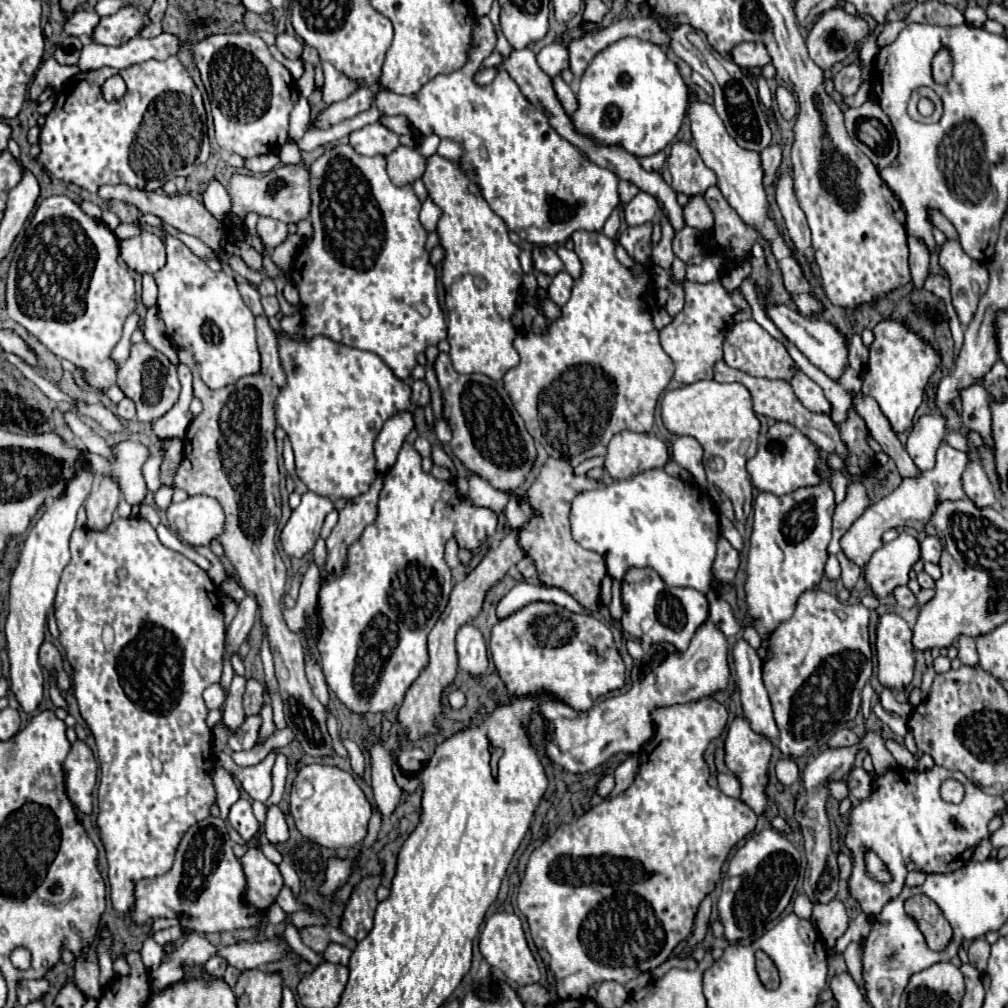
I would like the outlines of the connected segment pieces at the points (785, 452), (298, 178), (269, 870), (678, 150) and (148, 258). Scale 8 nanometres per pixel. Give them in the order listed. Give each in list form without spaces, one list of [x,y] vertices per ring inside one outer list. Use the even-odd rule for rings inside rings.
[[[774,422],[768,428],[768,438],[770,440],[760,442],[756,456],[748,460],[750,478],[758,490],[784,496],[798,488],[820,484],[820,472],[822,472],[820,452],[812,444],[812,440],[808,440],[806,434],[802,434],[796,426],[788,422]]]
[[[278,166],[264,176],[242,178],[232,176],[228,194],[232,198],[232,212],[256,212],[258,216],[270,216],[286,224],[308,218],[308,170],[302,166]]]
[[[248,848],[248,852],[240,858],[240,864],[248,878],[246,900],[252,902],[260,912],[268,910],[282,888],[278,866],[272,864],[258,848]]]
[[[676,142],[668,156],[672,174],[672,190],[686,196],[704,196],[710,186],[716,186],[716,174],[704,166],[698,150],[690,144]]]
[[[140,232],[138,236],[120,242],[120,256],[128,268],[140,274],[154,274],[166,264],[166,246],[160,236]]]

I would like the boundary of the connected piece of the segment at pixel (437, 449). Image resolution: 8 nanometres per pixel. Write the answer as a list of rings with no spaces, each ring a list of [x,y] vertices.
[[[432,444],[432,460],[434,460],[434,464],[448,466],[448,468],[452,468],[452,470],[454,470],[452,460],[446,456],[446,452],[442,450],[442,446],[438,446],[438,444]]]

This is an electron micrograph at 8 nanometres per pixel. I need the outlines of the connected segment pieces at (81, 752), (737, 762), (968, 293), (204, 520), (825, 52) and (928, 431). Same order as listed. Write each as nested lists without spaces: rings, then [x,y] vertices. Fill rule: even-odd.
[[[84,742],[72,744],[64,762],[66,794],[70,802],[84,814],[92,812],[92,792],[96,786],[96,760]]]
[[[736,718],[730,728],[728,728],[728,738],[726,738],[726,766],[740,778],[742,784],[742,796],[740,800],[746,802],[756,814],[762,814],[766,810],[766,768],[772,756],[772,742],[768,742],[764,736],[756,734],[750,730],[746,718]]]
[[[958,240],[944,242],[938,254],[938,262],[950,278],[952,306],[960,322],[966,326],[976,312],[978,300],[988,288],[988,270],[984,264],[968,258],[964,250],[960,250]]]
[[[196,496],[196,498],[186,498],[184,502],[172,502],[166,510],[166,516],[170,528],[176,530],[180,540],[192,546],[208,546],[210,540],[216,538],[224,528],[224,512],[220,510],[220,504],[208,496]]]
[[[834,8],[814,22],[806,46],[810,56],[814,54],[814,62],[820,62],[818,66],[834,66],[854,54],[866,34],[868,24],[862,18]]]
[[[938,414],[922,416],[914,424],[914,430],[910,432],[908,442],[906,442],[906,452],[910,454],[910,458],[914,460],[920,472],[930,470],[934,466],[936,448],[942,444],[944,434],[946,434],[944,418],[940,418]]]

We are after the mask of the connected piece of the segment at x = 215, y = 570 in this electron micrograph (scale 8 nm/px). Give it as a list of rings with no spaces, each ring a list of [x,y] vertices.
[[[196,548],[196,550],[212,562],[212,568],[210,568],[208,576],[212,578],[212,582],[214,582],[216,586],[220,586],[220,584],[222,584],[222,580],[226,578],[226,572],[224,572],[224,566],[222,566],[222,562],[218,560],[218,556],[214,556],[214,554],[210,552],[210,548]]]

